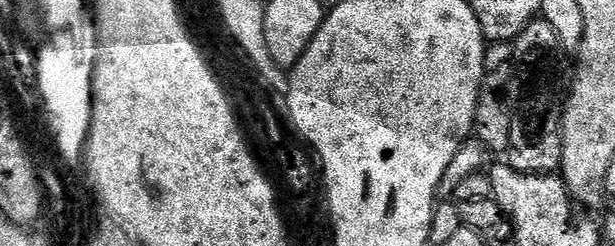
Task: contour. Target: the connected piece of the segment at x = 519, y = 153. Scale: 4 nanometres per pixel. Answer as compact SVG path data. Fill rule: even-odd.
M540 17L529 22L511 46L513 74L509 76L507 88L511 141L507 162L510 167L528 175L547 175L561 166L561 112L567 98L567 55L555 29Z

